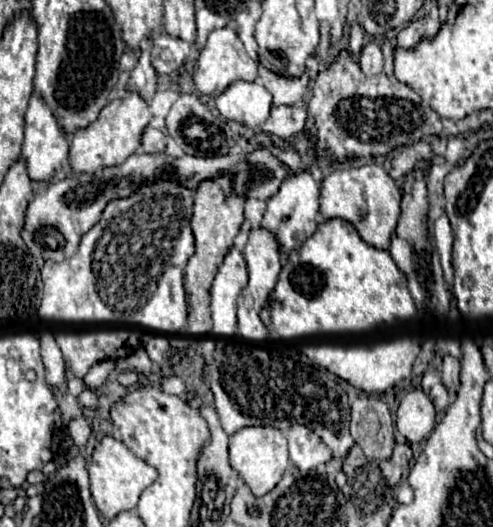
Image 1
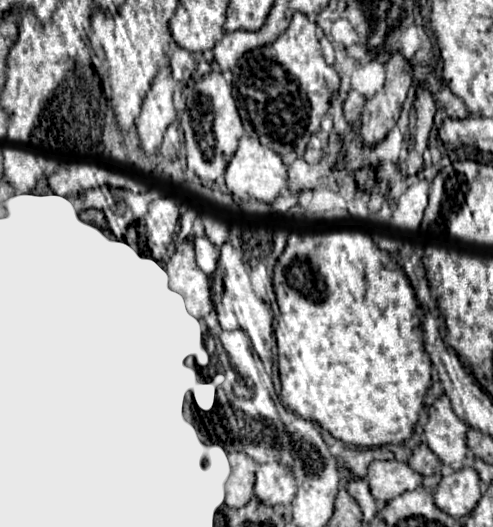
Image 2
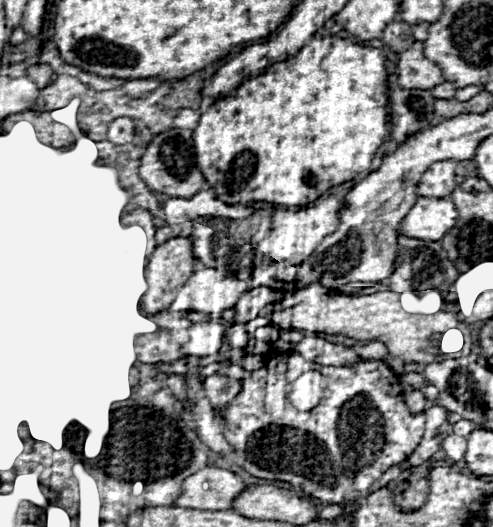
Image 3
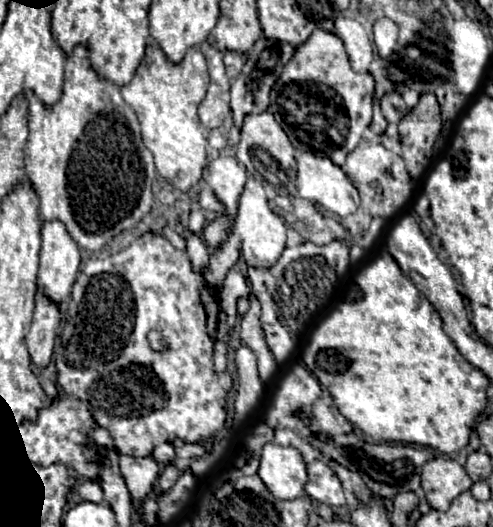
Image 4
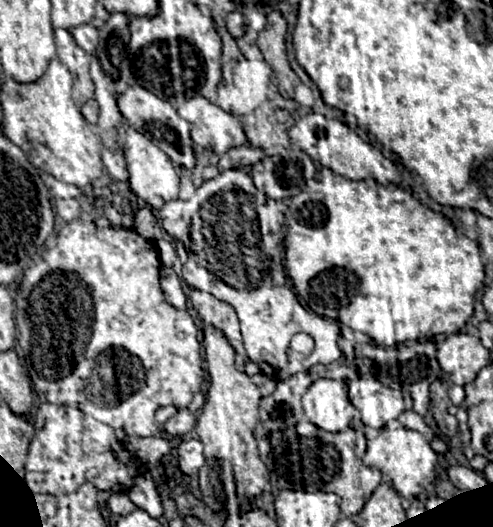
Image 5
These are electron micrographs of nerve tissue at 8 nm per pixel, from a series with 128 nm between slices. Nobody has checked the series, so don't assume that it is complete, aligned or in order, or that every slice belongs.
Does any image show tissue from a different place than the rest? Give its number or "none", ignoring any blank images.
none

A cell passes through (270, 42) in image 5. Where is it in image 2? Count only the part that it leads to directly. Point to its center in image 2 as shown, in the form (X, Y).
(382, 113)

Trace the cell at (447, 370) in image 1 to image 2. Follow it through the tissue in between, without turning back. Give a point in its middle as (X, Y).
(423, 461)

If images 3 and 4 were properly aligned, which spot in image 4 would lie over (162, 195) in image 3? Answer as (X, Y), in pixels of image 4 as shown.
(355, 236)

